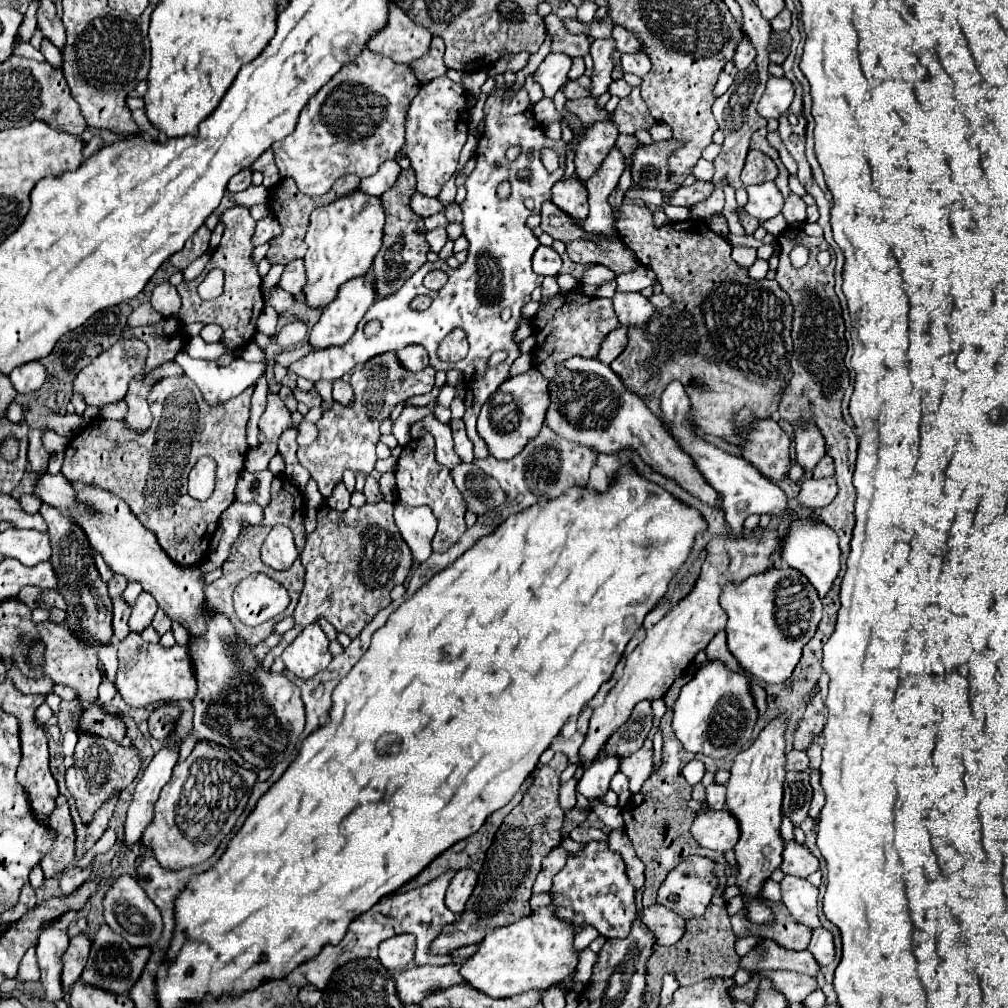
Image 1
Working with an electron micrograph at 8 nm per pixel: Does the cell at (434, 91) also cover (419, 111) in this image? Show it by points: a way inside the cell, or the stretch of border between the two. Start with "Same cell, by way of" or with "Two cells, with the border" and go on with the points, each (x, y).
Same cell, by way of (430, 103)

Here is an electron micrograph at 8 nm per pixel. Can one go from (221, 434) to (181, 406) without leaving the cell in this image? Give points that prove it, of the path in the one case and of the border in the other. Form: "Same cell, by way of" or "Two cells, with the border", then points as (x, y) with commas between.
Same cell, by way of (199, 429)

